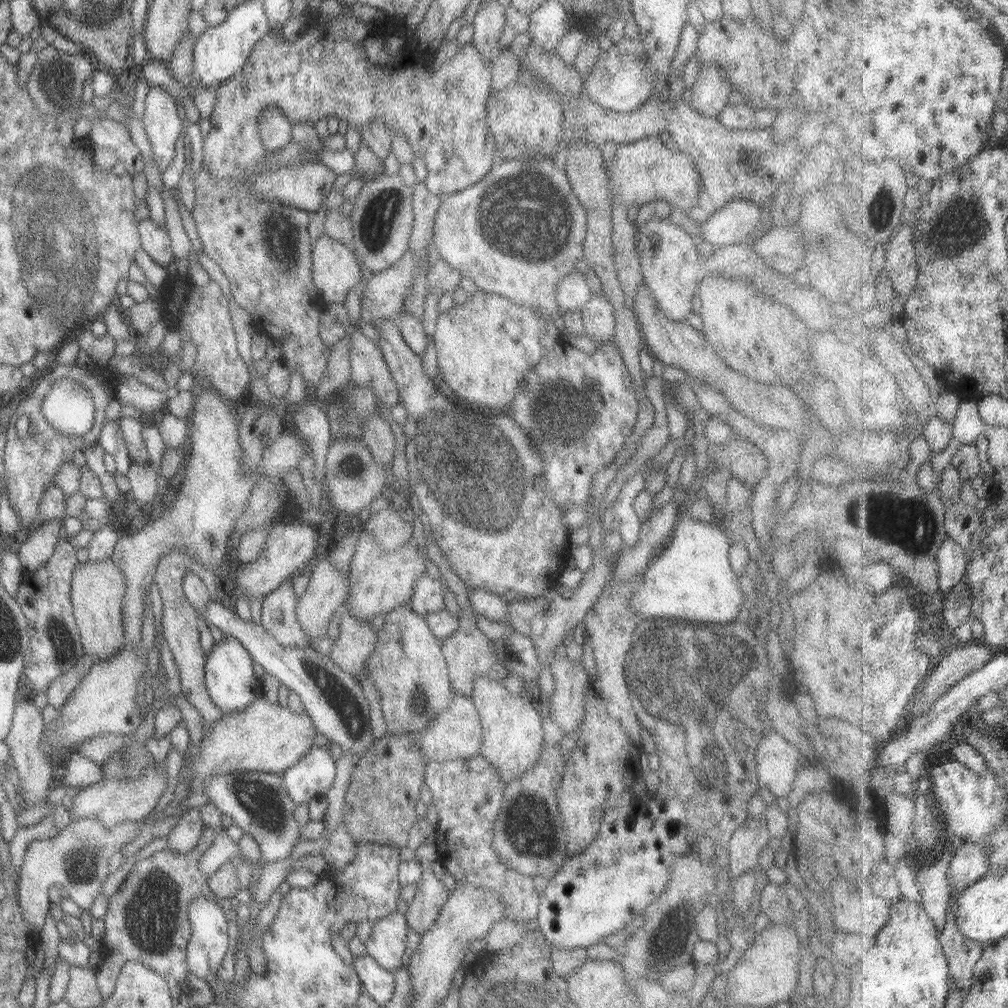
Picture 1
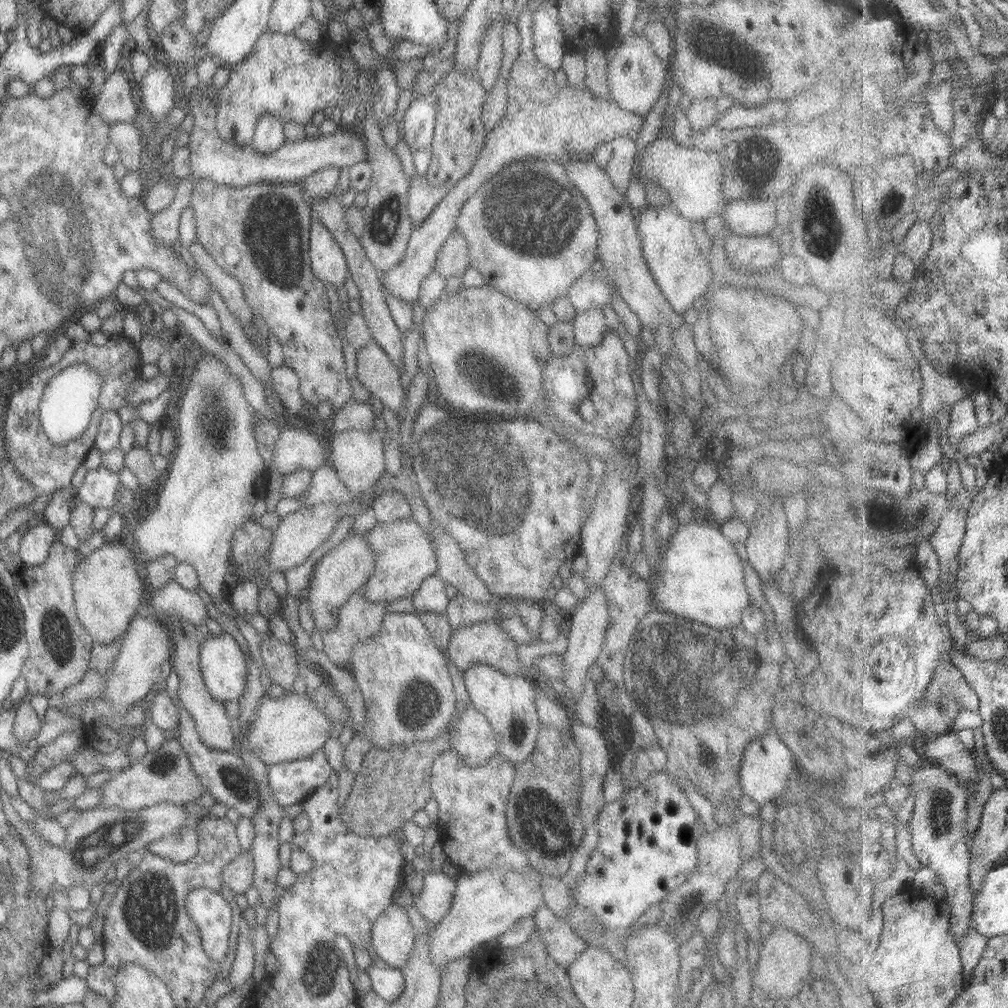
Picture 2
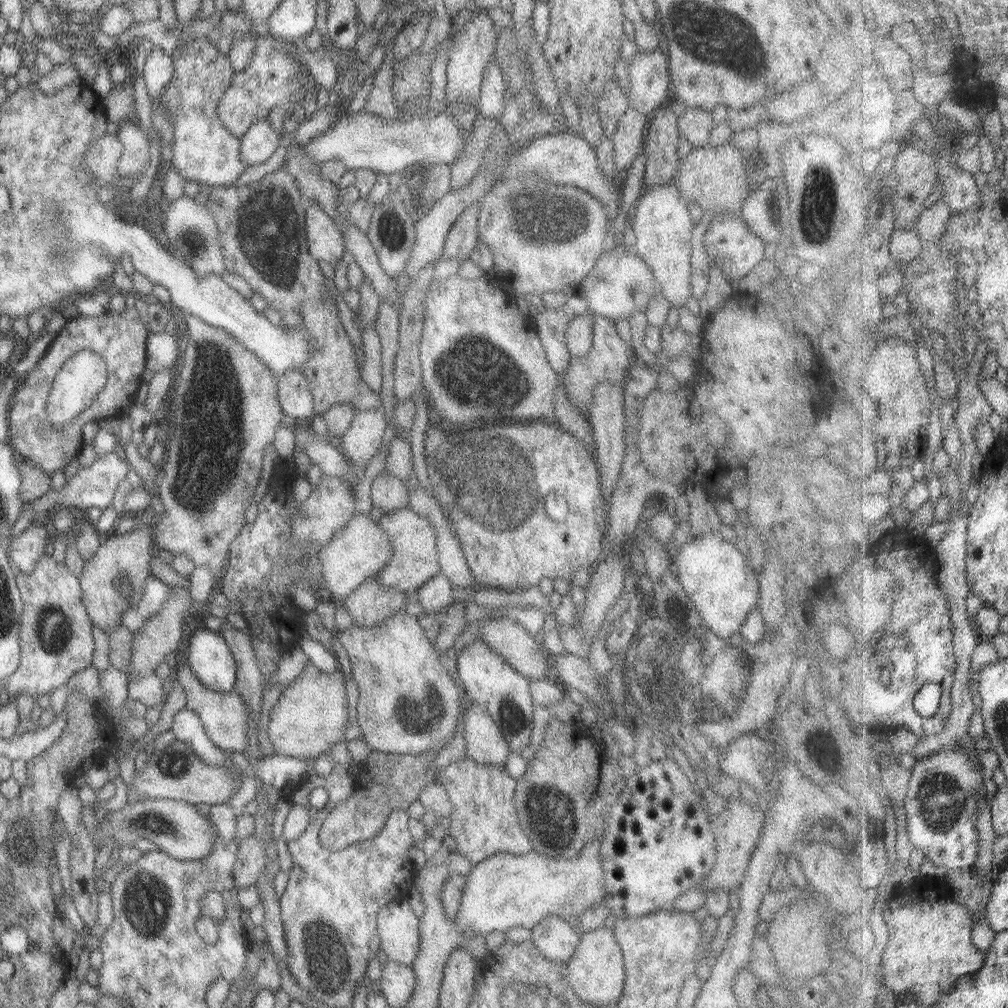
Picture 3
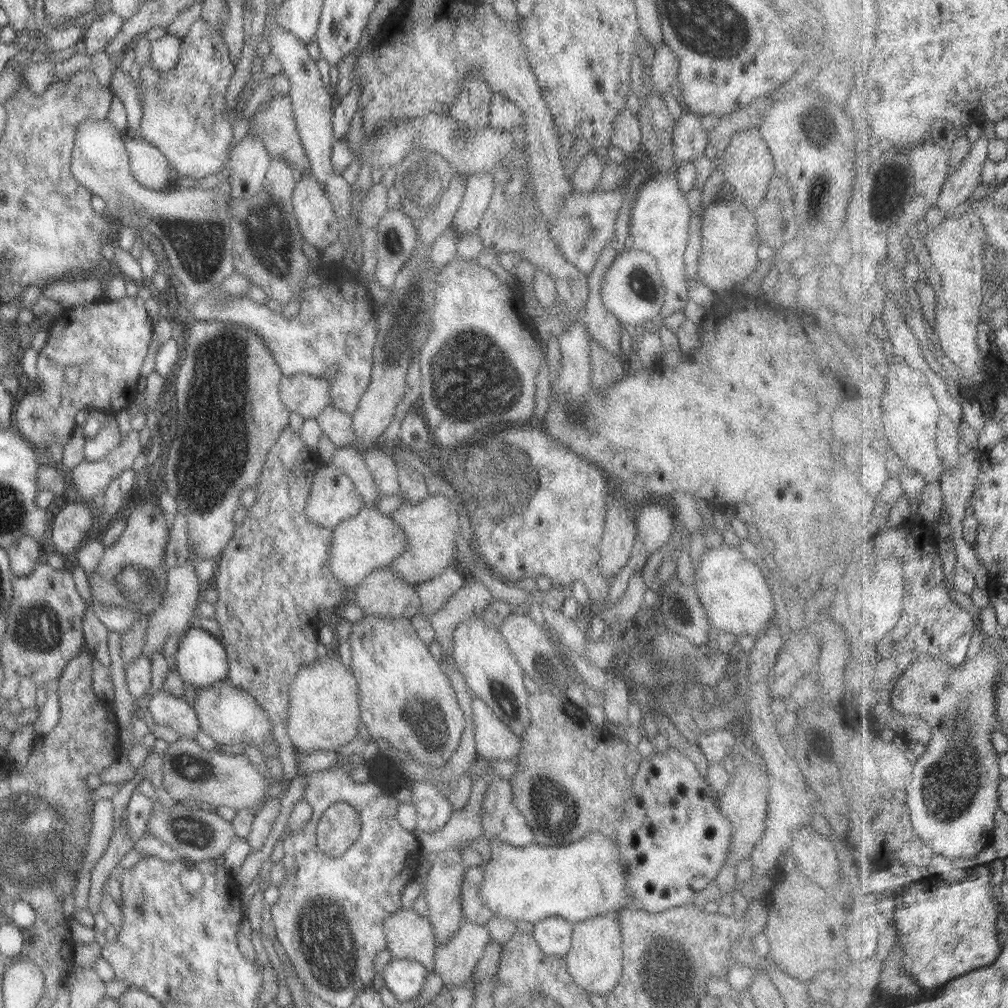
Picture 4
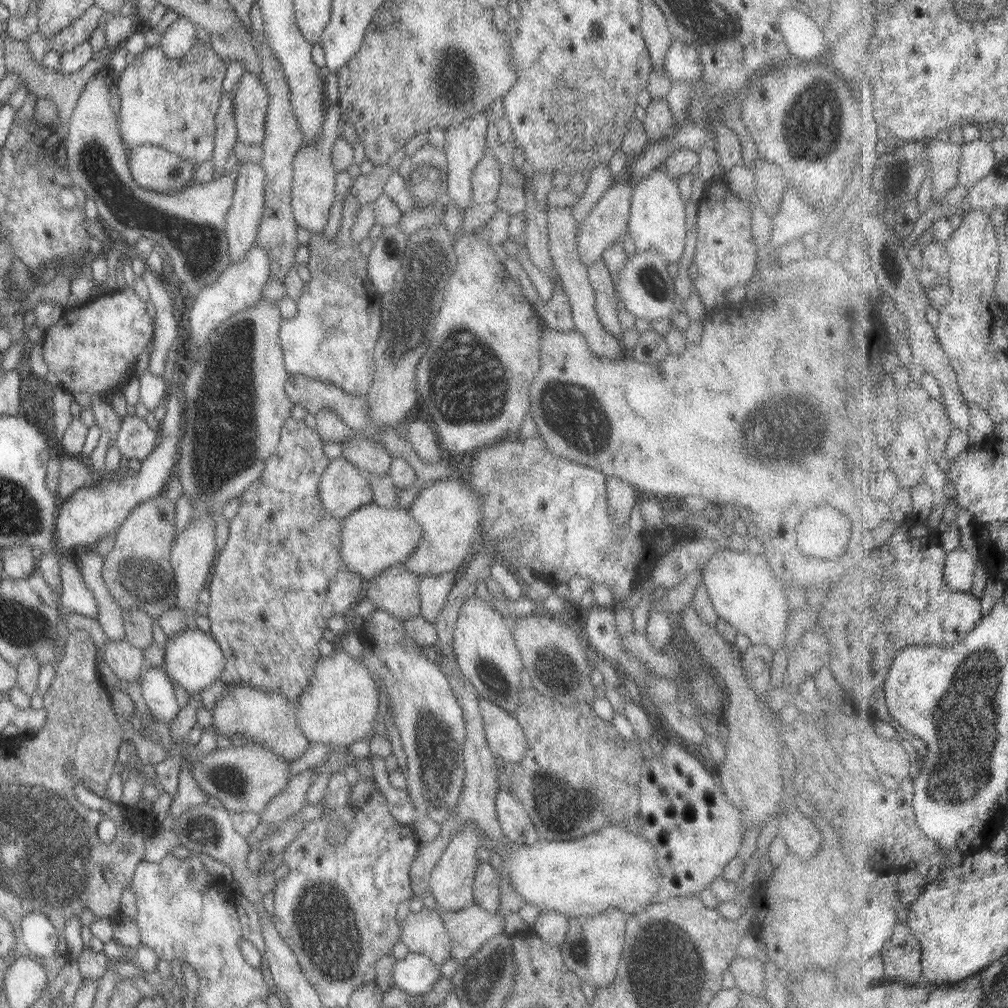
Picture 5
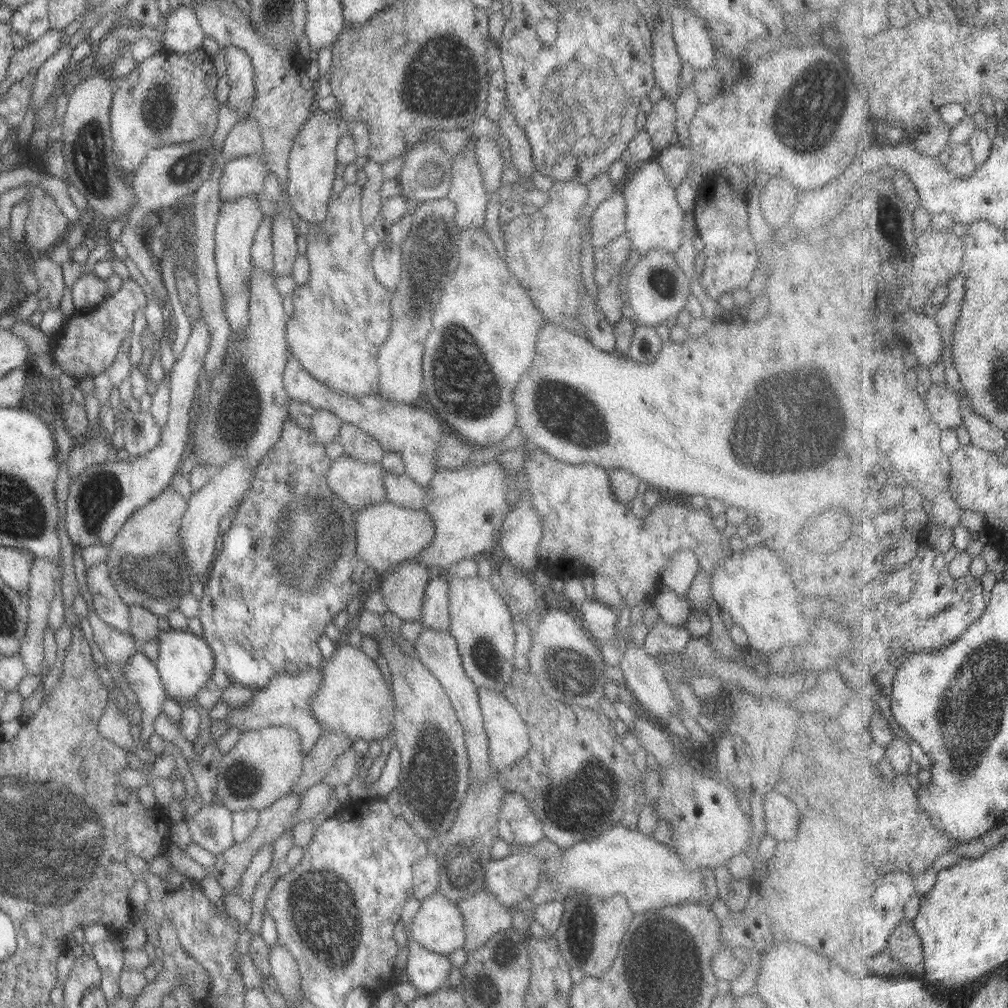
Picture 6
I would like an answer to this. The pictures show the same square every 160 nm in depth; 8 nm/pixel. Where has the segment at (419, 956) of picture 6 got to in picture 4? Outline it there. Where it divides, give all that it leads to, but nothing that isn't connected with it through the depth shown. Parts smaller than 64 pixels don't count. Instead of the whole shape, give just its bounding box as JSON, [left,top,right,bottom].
[384,959,426,1004]

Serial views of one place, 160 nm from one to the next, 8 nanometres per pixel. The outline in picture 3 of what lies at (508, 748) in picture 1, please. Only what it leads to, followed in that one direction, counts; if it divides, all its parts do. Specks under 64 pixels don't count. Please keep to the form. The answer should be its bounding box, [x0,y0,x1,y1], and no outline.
[456,639,534,755]

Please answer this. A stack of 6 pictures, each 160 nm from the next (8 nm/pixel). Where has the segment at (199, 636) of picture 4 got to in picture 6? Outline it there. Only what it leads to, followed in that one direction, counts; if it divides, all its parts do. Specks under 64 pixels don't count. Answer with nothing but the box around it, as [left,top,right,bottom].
[153,629,213,704]

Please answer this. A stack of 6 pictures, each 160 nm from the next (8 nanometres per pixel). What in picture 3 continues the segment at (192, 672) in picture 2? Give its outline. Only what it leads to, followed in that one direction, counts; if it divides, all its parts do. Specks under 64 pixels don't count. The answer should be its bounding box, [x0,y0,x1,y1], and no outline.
[172,656,251,752]

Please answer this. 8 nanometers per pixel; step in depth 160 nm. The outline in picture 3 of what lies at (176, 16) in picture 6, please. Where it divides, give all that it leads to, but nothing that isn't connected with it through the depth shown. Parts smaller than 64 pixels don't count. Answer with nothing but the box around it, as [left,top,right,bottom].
[143,47,172,102]

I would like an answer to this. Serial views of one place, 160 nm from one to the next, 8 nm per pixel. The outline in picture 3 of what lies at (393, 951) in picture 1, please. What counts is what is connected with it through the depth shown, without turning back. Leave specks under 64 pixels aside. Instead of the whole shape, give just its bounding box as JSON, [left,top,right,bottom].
[376,898,418,966]

